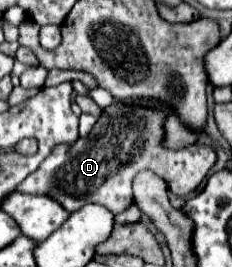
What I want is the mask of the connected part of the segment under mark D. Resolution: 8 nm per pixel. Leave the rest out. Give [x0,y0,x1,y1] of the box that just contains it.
[16,103,216,213]

